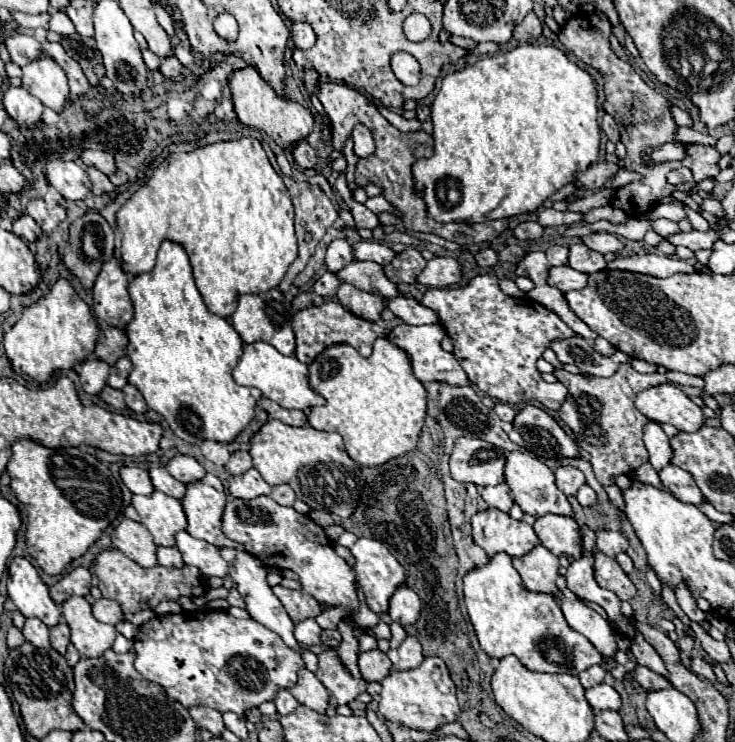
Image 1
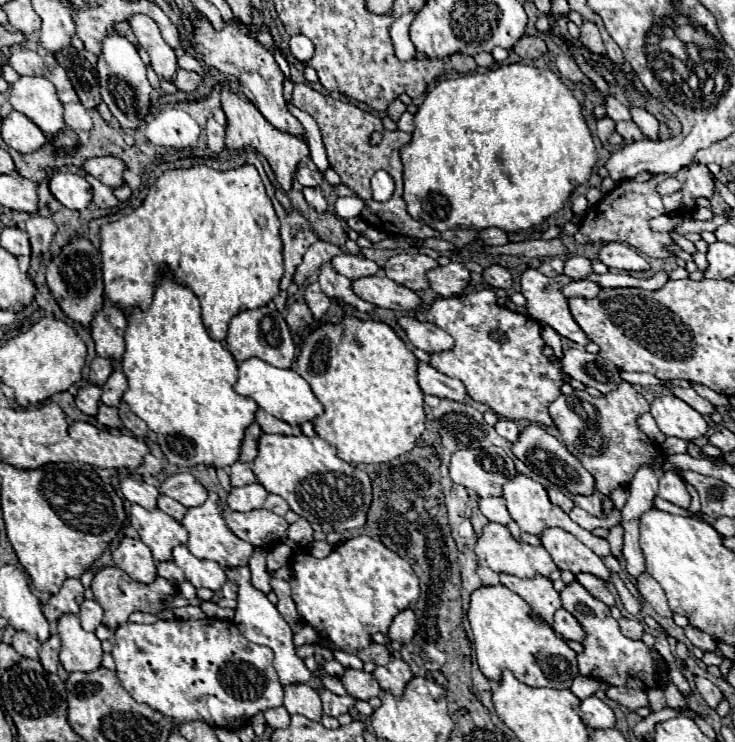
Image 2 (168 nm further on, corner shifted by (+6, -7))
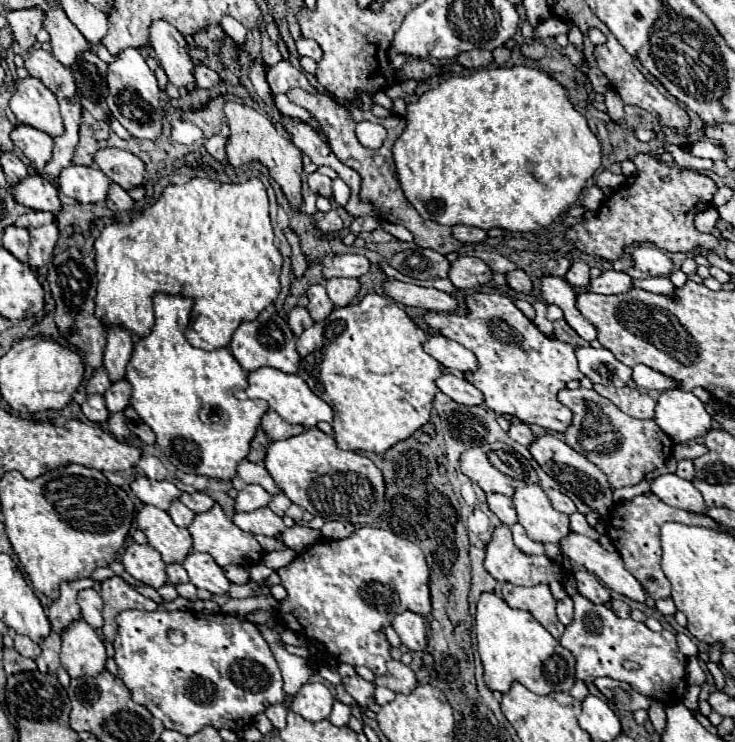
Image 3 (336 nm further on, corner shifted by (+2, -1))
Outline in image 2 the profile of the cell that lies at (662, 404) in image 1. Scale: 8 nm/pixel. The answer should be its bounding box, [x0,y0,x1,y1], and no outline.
[650,394,708,440]

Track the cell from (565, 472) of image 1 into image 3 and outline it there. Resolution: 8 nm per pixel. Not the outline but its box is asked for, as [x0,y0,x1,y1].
[546,490,576,514]

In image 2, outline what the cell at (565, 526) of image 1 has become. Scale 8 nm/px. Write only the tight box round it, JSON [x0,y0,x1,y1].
[542,528,610,582]

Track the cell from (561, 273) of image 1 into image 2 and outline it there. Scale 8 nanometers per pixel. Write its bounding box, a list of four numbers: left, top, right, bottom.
[562,280,602,298]

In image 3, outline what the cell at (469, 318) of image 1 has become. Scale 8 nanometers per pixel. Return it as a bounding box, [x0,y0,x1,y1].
[422,292,584,432]

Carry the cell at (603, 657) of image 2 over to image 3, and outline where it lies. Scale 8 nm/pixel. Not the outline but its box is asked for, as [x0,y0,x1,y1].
[560,594,686,706]

